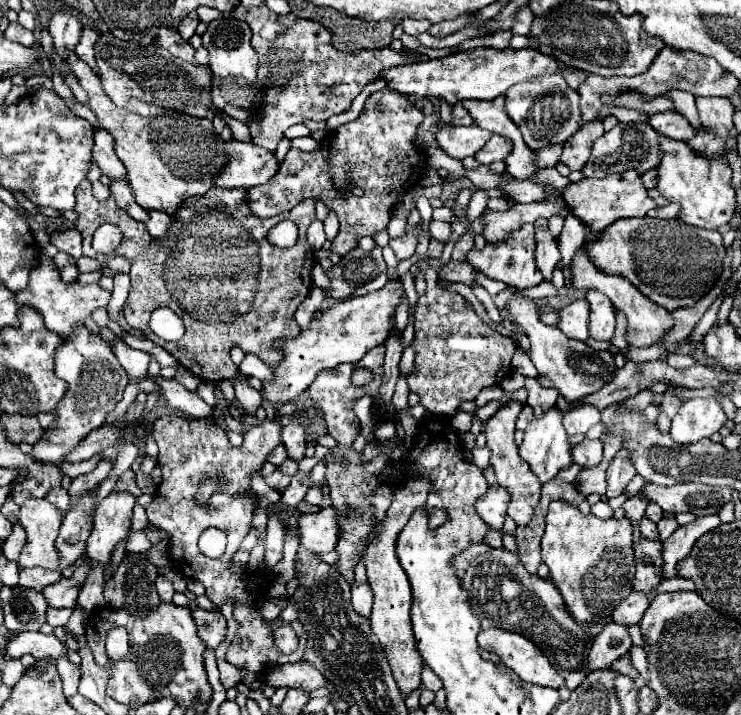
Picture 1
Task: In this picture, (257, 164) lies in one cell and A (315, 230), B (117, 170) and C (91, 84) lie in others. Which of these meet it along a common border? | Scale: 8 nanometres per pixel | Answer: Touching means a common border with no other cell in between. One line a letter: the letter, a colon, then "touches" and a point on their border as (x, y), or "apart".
A: apart
B: apart
C: touches (224, 165)

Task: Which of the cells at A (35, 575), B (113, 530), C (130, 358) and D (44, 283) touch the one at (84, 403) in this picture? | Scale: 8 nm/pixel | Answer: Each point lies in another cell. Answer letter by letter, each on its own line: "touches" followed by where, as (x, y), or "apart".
A: apart
B: apart
C: touches (119, 364)
D: touches (72, 331)

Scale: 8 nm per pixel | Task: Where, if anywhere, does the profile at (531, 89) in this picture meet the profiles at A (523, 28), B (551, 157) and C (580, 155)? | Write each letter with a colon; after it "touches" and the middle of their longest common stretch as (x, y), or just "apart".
A: apart
B: touches (548, 146)
C: touches (572, 135)

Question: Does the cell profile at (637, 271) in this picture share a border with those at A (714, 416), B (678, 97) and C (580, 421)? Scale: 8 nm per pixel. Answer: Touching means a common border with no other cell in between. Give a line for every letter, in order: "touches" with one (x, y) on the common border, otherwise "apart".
A: apart
B: apart
C: apart

